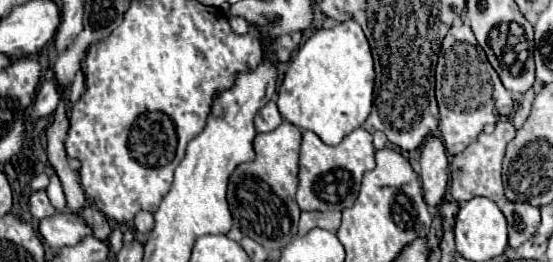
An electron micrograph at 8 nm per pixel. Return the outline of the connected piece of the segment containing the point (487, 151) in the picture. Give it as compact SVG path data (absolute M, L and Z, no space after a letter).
M497 123L491 135L481 133L465 151L451 159L451 195L455 201L465 203L473 197L489 197L495 203L503 203L503 181L501 181L501 161L505 155L505 145L515 137L515 127L507 123Z

